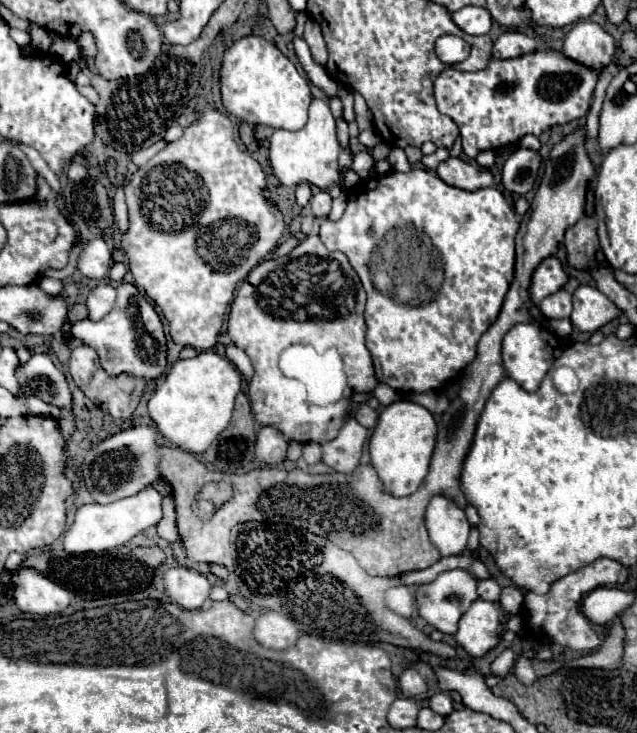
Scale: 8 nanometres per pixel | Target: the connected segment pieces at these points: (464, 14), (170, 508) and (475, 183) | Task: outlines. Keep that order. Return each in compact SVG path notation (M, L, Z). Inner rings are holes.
M463 6L457 12L451 12L453 22L467 34L479 36L487 34L491 28L491 14L479 6Z
M171 496L163 498L163 518L157 524L157 536L171 542L171 544L179 542L179 534L175 528L175 504L173 504Z
M447 158L445 162L439 164L439 168L435 172L445 184L467 190L467 192L475 192L479 188L493 186L493 174L489 170L467 164L461 158Z

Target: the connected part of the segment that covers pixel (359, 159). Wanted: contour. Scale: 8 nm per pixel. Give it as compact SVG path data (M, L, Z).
M361 152L361 154L355 154L353 158L353 172L359 174L359 178L369 178L371 176L371 170L373 170L373 164L375 160L371 158L369 152Z

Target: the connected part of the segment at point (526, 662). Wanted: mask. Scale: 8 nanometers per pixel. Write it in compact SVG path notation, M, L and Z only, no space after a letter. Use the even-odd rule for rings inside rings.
M519 656L517 662L515 662L515 668L513 668L513 674L527 686L531 686L535 682L535 672L533 672L533 666L531 666L531 660L525 658L525 656Z

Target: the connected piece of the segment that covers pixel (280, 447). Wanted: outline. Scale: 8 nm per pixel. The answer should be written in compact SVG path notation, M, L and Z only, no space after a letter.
M261 428L261 432L257 434L255 440L255 462L263 462L263 464L281 464L285 462L285 452L287 452L287 440L283 438L283 434L275 428Z

